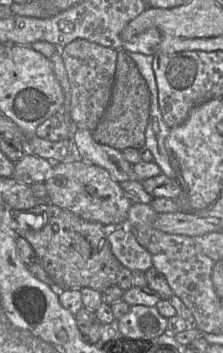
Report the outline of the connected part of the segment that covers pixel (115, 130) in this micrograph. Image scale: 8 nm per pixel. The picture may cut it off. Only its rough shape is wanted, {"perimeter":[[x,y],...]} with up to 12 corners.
{"perimeter":[[119,50],[111,100],[92,131],[119,151],[145,147],[150,90]]}

